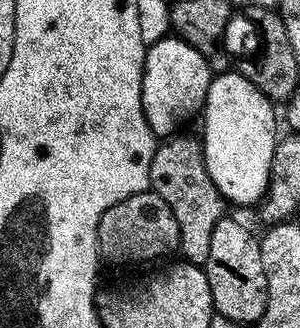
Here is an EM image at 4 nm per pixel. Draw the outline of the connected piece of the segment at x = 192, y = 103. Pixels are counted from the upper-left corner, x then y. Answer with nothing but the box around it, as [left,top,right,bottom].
[143,36,213,139]

